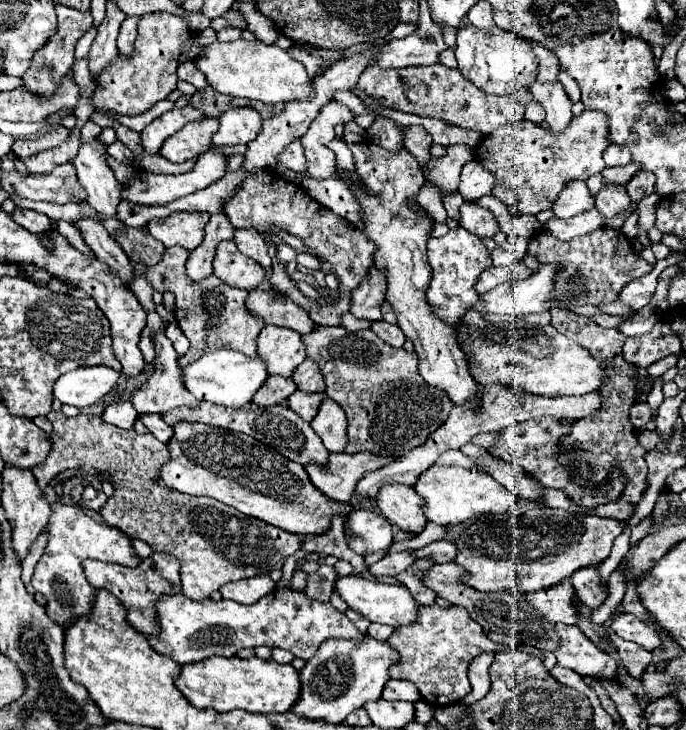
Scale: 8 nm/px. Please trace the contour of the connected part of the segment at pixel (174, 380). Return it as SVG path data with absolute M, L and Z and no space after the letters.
M161 323L159 331L155 333L155 361L153 361L153 375L131 395L131 403L137 409L137 413L167 413L175 407L197 407L199 401L185 391L181 383L181 371L177 363L177 353L173 349L173 343L165 335L167 323Z

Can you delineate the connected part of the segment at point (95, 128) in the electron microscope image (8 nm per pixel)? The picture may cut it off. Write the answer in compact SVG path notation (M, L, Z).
M87 121L83 125L83 129L81 129L81 143L87 143L89 139L95 139L97 133L101 133L101 127L97 123L93 123L93 121Z

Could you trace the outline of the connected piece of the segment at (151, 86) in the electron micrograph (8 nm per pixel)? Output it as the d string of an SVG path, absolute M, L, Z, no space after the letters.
M145 13L139 19L139 35L131 59L115 59L113 67L101 75L101 83L93 95L95 109L111 109L121 115L139 115L151 109L177 89L177 55L183 41L191 35L187 23L171 13Z

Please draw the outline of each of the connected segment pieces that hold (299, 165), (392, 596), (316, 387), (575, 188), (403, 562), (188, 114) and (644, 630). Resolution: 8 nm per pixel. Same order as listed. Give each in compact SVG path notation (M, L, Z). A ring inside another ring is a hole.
M299 139L291 141L291 143L277 155L277 165L285 165L287 169L297 171L297 173L307 173L307 171L305 171L303 147L301 147L301 141L299 141Z
M347 575L347 577L339 577L335 581L333 593L337 593L353 611L367 617L371 623L385 623L391 627L399 627L399 625L411 623L415 619L417 603L413 601L413 597L409 595L409 591L403 585L385 585L379 581L367 581L363 577Z
M305 359L293 373L291 377L297 385L297 389L305 391L305 393L325 393L325 381L321 379L319 367L315 361Z
M577 181L577 183L569 183L569 187L565 187L565 191L561 191L557 201L553 203L553 213L559 219L569 219L581 211L587 211L593 205L595 205L595 201L589 195L587 185Z
M401 551L401 553L391 553L385 555L383 559L379 559L375 565L369 567L369 573L373 577L381 577L381 575L399 575L403 573L407 567L413 565L413 557L409 555L409 551Z
M183 107L183 109L171 109L163 115L159 115L157 119L153 119L141 133L141 147L143 151L147 153L157 153L163 145L163 141L167 137L171 137L173 133L177 133L185 123L189 121L195 121L195 119L201 119L205 117L201 111L193 109L193 107Z
M619 613L619 615L613 615L615 619L611 621L611 629L627 639L627 641L633 641L637 645L641 645L643 649L647 651L653 651L655 647L661 645L661 639L657 635L657 631L653 631L653 627L649 627L647 623L639 621L635 615L631 613Z

